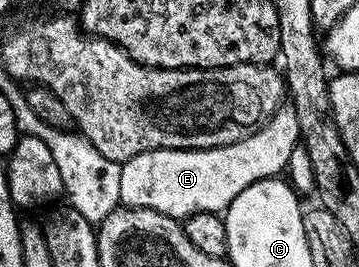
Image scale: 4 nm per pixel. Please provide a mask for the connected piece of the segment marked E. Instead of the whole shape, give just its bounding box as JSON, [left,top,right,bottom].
[120,101,300,219]

